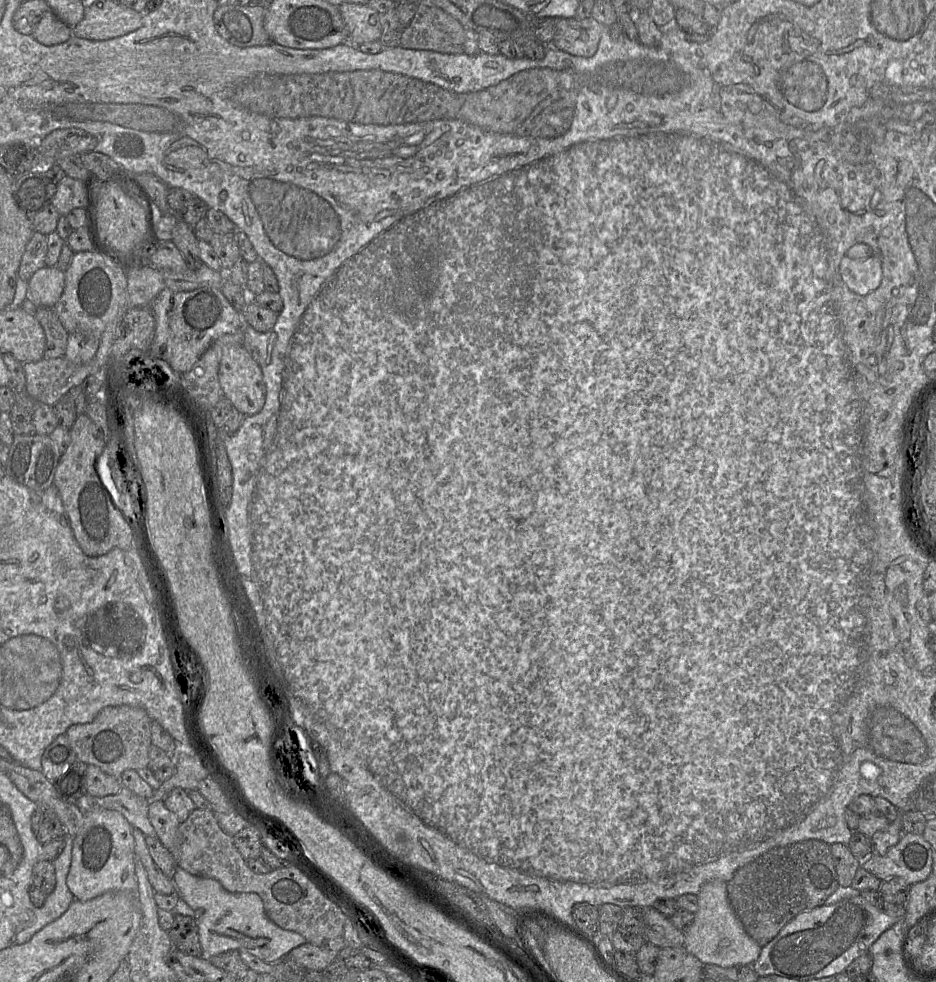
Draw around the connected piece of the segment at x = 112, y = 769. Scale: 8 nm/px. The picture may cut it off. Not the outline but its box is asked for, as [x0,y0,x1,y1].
[66,705,152,778]

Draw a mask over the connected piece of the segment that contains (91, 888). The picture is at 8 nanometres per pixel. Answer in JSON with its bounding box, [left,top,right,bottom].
[66,809,138,900]

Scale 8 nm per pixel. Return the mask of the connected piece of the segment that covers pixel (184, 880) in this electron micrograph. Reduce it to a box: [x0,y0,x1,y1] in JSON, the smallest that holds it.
[173,867,307,963]

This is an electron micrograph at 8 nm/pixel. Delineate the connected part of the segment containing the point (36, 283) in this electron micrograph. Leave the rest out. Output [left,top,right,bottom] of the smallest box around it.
[27,266,65,308]

